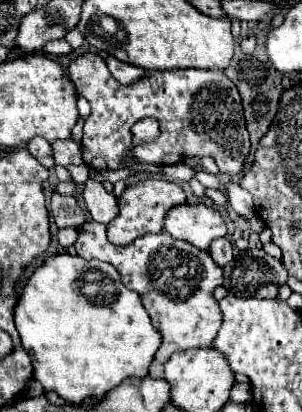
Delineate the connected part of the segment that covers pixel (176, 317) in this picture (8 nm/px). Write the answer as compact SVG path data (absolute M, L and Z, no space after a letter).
M86 221L78 229L78 241L74 247L80 257L112 263L118 269L122 283L140 293L146 311L164 337L154 357L156 361L166 363L174 351L212 345L222 323L222 313L212 293L222 285L224 271L212 261L208 251L194 247L188 241L174 239L166 231L150 233L130 245L116 247L106 239L106 225L96 221Z

